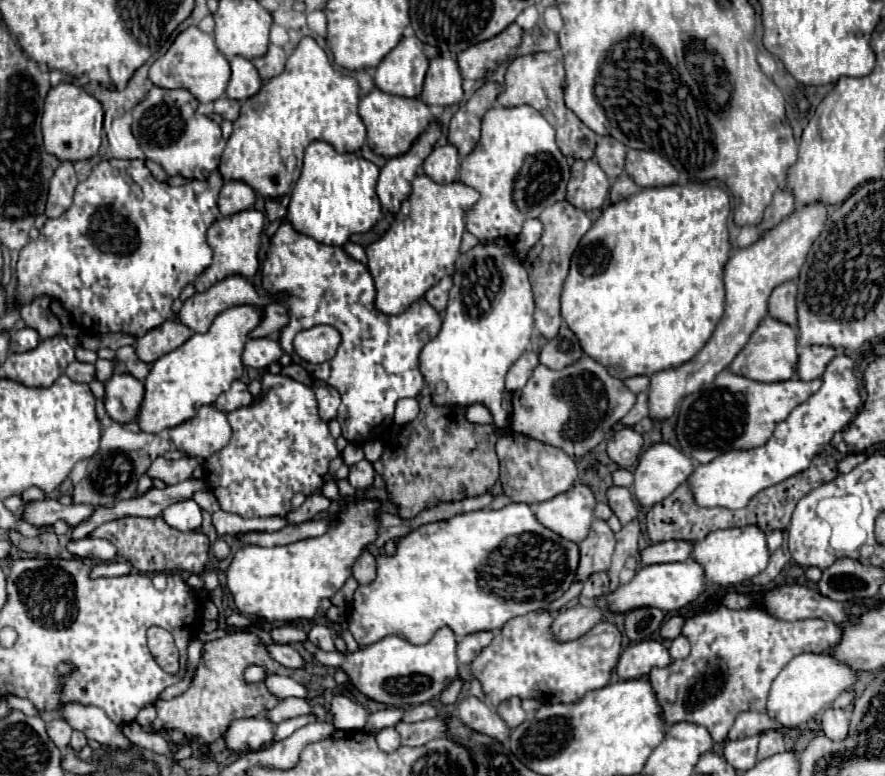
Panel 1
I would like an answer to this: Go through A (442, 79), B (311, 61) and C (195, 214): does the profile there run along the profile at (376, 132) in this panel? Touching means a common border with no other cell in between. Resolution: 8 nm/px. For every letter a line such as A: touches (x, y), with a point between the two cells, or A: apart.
A: touches (424, 102)
B: touches (361, 120)
C: apart

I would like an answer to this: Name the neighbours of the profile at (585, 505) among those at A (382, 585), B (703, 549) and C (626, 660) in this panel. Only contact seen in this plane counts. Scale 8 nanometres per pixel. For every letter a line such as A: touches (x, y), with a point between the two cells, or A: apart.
A: touches (550, 528)
B: apart
C: apart

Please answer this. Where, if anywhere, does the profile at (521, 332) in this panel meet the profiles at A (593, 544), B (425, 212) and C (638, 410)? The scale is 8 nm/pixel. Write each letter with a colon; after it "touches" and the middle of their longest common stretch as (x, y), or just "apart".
A: apart
B: touches (454, 263)
C: apart

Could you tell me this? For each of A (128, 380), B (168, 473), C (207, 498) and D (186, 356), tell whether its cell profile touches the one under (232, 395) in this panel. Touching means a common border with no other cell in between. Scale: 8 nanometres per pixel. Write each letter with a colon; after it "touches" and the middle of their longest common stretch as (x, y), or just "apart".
A: apart
B: apart
C: apart
D: touches (225, 390)

